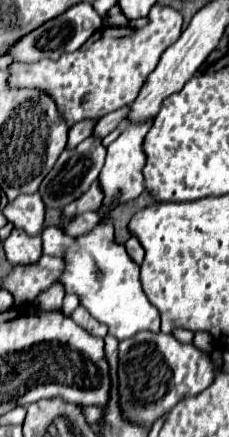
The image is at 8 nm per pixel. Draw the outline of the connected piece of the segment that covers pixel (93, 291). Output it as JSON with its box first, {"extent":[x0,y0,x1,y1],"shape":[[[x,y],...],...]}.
{"extent":[41,204,161,340],"shape":[[[105,204],[97,208],[101,220],[84,236],[67,237],[57,228],[47,228],[41,234],[43,254],[63,258],[66,264],[63,276],[59,276],[57,282],[63,286],[65,294],[75,294],[79,298],[79,304],[85,306],[97,322],[109,326],[111,336],[115,336],[117,340],[125,340],[143,330],[159,332],[161,318],[157,308],[147,300],[141,288],[139,266],[127,256],[125,246],[115,242],[113,238],[113,224],[109,218],[111,210],[113,208]]]}

